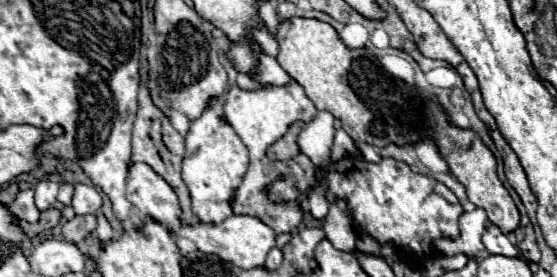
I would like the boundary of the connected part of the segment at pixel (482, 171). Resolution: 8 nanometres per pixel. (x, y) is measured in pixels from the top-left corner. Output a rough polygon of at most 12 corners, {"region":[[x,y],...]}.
{"region":[[280,23],[278,63],[356,143],[432,139],[502,233],[520,213],[476,131],[348,49],[330,23]]}

